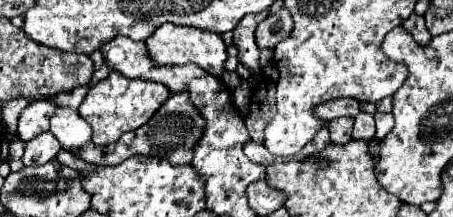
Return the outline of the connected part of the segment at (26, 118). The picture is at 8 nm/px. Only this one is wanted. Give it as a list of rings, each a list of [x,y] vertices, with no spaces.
[[[36,101],[32,105],[28,105],[22,115],[20,115],[20,121],[18,121],[18,137],[20,141],[30,141],[32,137],[48,131],[50,127],[50,117],[54,115],[56,111],[56,105],[52,105],[50,101]]]

